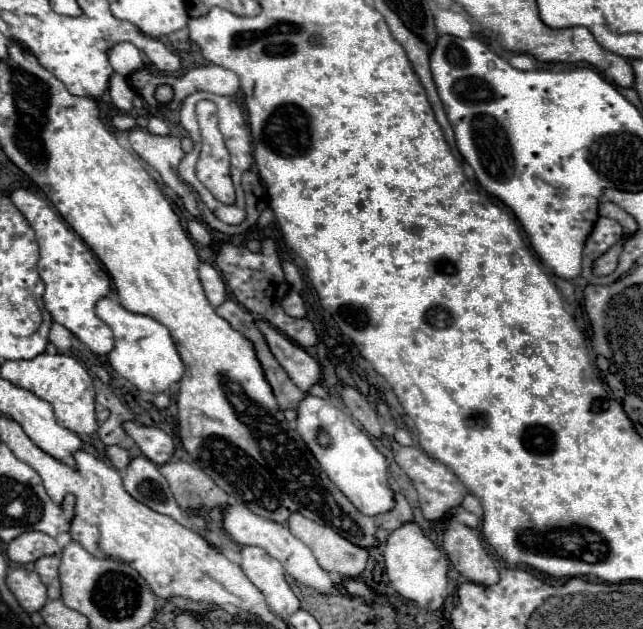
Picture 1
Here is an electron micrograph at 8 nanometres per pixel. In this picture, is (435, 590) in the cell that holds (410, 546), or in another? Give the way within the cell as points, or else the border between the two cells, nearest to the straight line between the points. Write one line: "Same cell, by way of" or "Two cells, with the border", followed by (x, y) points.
Same cell, by way of (419, 581)

